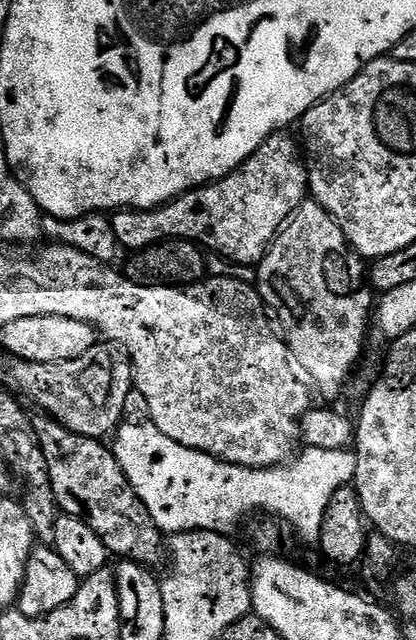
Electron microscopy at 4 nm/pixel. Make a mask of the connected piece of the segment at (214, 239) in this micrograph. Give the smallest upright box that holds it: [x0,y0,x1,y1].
[110,132,309,266]

